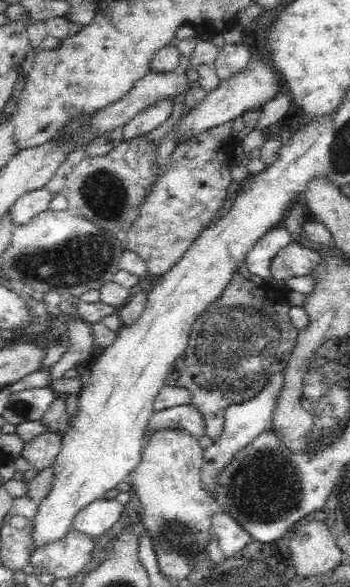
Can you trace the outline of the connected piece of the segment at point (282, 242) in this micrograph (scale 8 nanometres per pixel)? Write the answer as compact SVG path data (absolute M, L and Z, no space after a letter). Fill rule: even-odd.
M274 228L263 238L259 239L254 247L249 249L245 261L251 274L259 275L267 285L274 284L271 274L271 263L280 253L281 249L297 241L292 230Z

